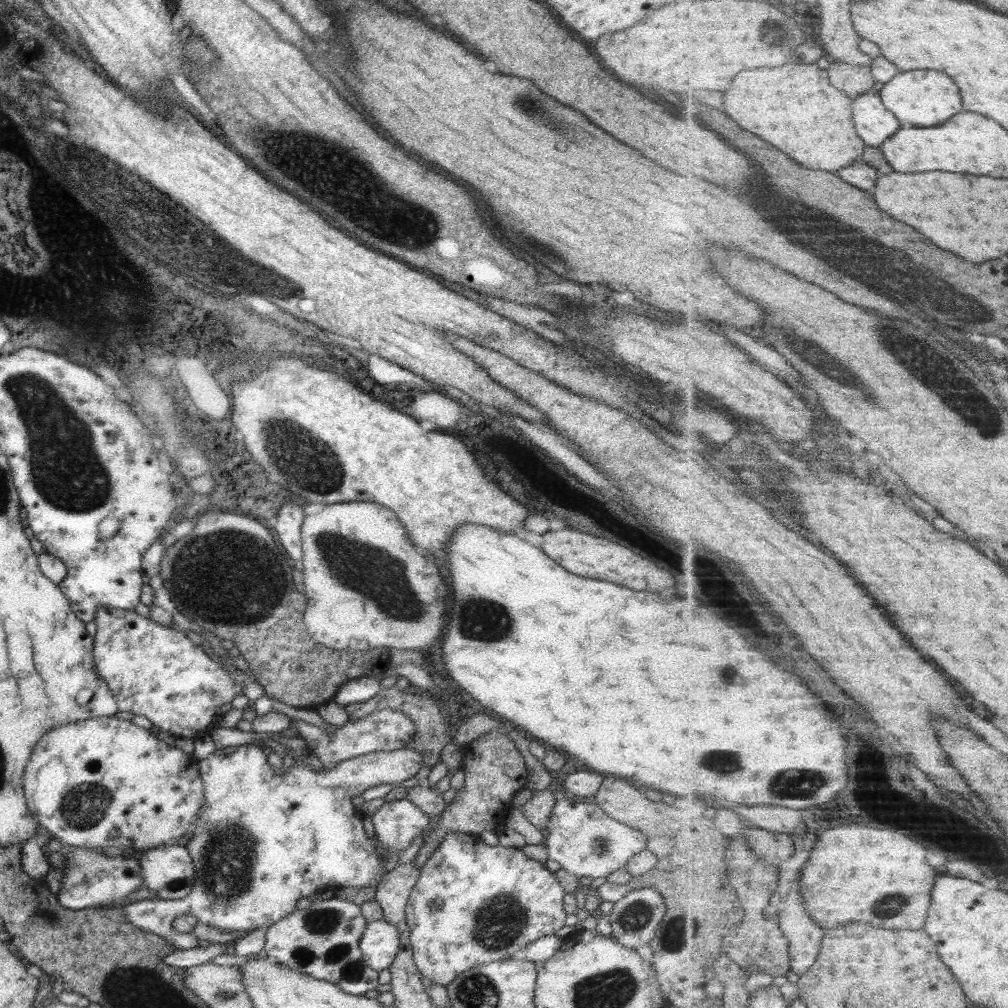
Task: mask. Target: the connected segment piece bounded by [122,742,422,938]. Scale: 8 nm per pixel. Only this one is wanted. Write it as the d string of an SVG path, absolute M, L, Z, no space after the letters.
M255 742L248 745L215 749L211 754L207 755L207 758L198 761L198 771L200 772L200 777L204 784L203 804L199 808L199 813L195 815L195 821L193 821L192 826L192 837L185 845L185 850L189 852L189 858L191 858L194 864L193 874L195 874L195 881L193 881L191 892L189 892L187 896L178 898L177 900L161 900L152 897L130 903L122 908L124 919L129 921L133 926L146 930L151 934L156 934L161 938L164 938L166 934L172 930L172 926L170 925L172 920L176 916L182 914L193 915L197 922L225 932L235 932L235 930L245 930L249 932L260 926L265 926L267 928L271 923L286 917L287 914L291 914L291 912L296 909L295 903L299 898L315 893L317 889L377 886L377 884L381 882L383 874L387 874L389 870L397 866L396 861L401 853L389 853L387 849L384 849L385 859L382 860L375 853L375 846L373 846L375 842L369 841L363 831L363 817L357 816L357 812L353 809L349 801L353 796L360 795L365 788L371 788L373 785L393 784L394 782L401 782L401 780L413 777L421 766L420 752L406 747L390 751L377 751L358 757L348 758L347 760L338 762L331 769L324 769L323 771L311 771L311 766L307 766L307 768L305 763L294 760L289 771L283 771L283 769L273 771L273 769L267 765L266 756L263 754L263 751L261 751L261 747Z

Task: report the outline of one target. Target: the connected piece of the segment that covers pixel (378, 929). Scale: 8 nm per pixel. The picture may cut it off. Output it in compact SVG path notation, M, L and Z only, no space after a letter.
M383 919L367 922L358 942L364 966L387 970L399 951L398 930Z

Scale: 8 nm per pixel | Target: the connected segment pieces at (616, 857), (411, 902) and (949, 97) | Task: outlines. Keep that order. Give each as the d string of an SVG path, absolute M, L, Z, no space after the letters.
M557 797L547 827L542 831L547 857L569 875L604 878L614 870L625 868L631 857L650 848L650 840L637 830L616 822L594 803L571 801Z
M461 832L445 834L439 846L423 862L419 868L420 874L411 890L407 904L404 908L405 924L409 929L409 945L412 951L412 961L421 977L427 978L433 985L447 986L458 974L491 962L509 959L518 950L524 949L534 940L542 936L554 935L565 922L565 911L563 910L562 899L565 897L564 889L558 884L554 873L548 871L544 865L531 860L518 848L503 848L503 846L486 846L477 835L461 834Z
M939 70L900 71L889 82L884 83L880 93L884 105L908 126L939 126L963 110L963 100L957 82L951 75Z

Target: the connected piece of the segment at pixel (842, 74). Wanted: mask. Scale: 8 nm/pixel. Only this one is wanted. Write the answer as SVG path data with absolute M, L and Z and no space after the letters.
M830 61L827 69L830 71L830 81L853 100L875 86L876 80L870 66L853 66L841 61Z

